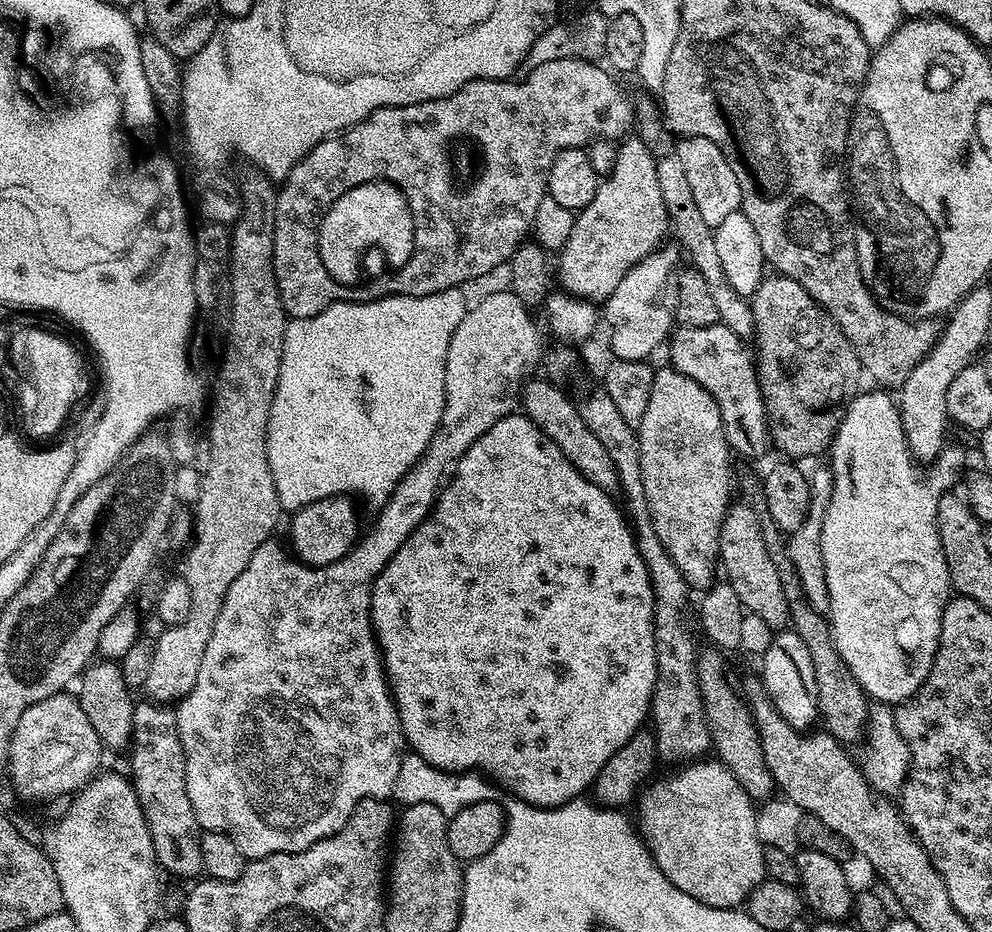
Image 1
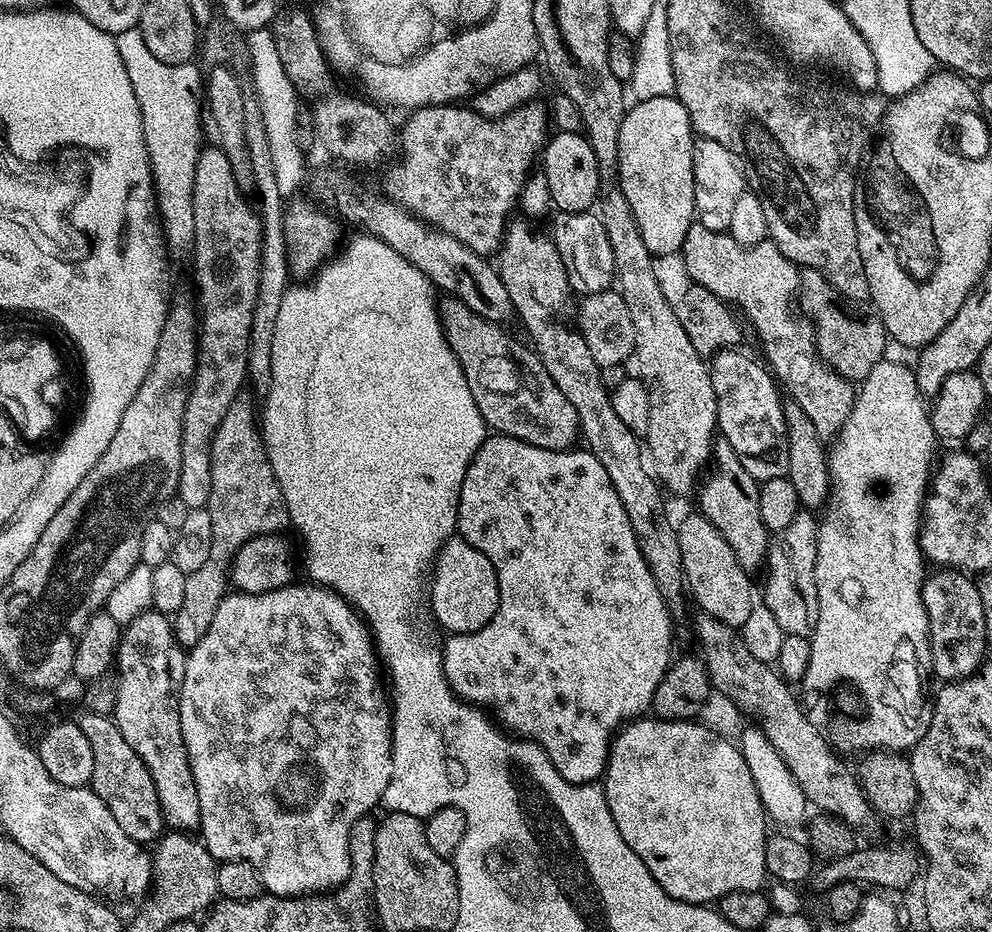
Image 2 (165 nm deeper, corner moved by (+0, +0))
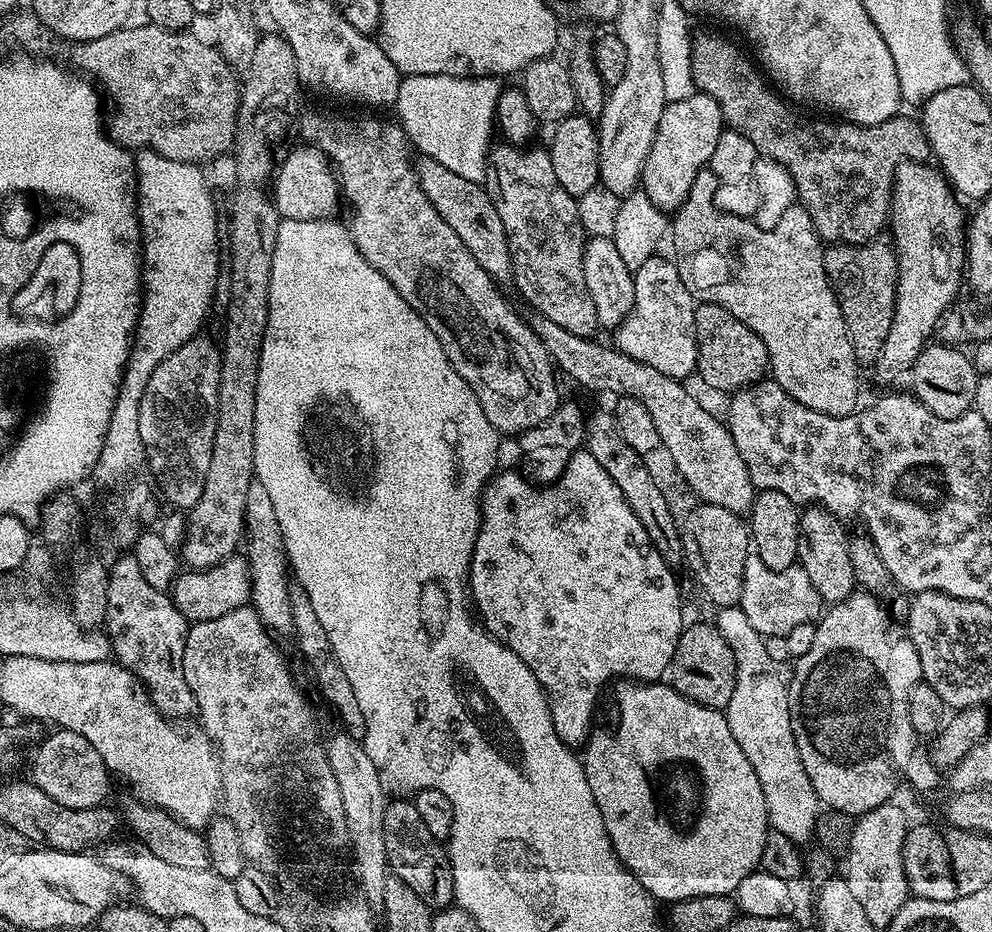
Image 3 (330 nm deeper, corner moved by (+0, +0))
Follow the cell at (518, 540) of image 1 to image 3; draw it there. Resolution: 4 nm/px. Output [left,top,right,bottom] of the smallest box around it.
[470,450,686,745]

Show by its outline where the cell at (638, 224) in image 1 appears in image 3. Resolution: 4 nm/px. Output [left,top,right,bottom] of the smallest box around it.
[639,90,725,214]

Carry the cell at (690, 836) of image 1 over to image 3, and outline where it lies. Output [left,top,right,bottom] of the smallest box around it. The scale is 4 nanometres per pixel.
[582,680,770,902]

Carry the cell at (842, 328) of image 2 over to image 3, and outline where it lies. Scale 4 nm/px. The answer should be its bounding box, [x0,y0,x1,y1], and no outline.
[824,238,896,366]

